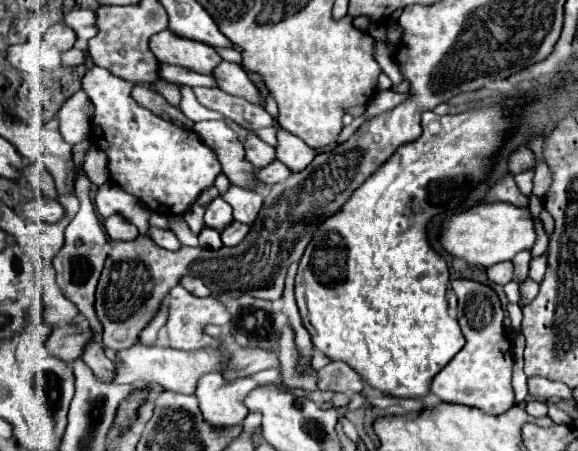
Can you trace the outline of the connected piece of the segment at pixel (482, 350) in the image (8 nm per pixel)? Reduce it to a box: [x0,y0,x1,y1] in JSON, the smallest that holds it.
[432,279,514,413]

